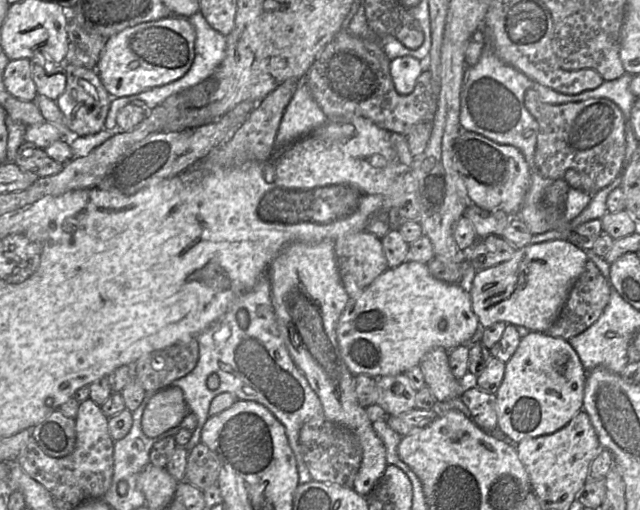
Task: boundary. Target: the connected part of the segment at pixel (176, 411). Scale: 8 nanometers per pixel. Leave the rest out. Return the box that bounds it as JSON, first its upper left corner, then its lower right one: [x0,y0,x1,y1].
[142,385,189,438]

